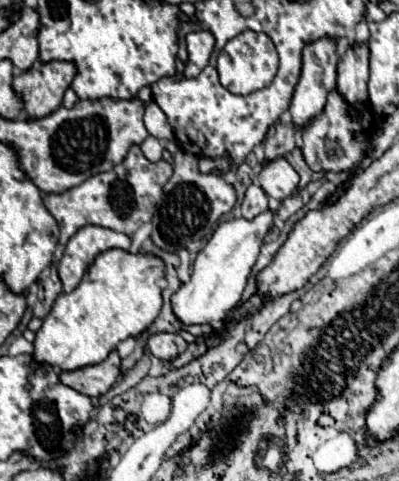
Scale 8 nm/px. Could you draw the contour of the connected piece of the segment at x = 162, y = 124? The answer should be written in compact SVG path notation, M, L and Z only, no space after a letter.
M150 101L146 105L144 125L146 125L148 133L154 135L154 137L158 137L158 139L166 139L166 141L172 141L174 139L174 129L170 127L168 117L164 115L164 111L154 101Z

